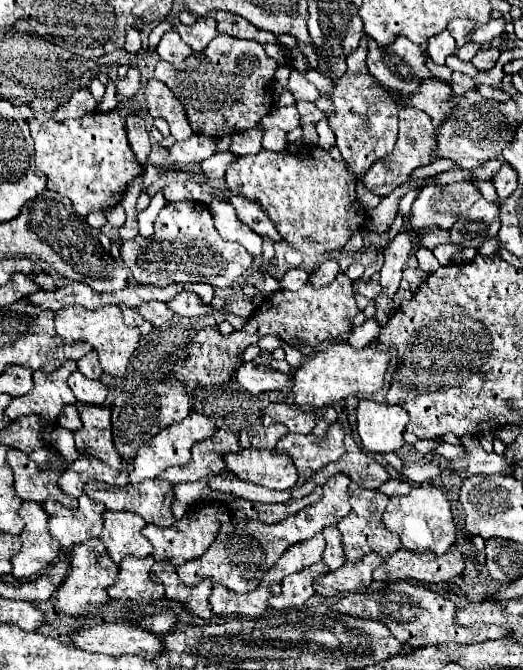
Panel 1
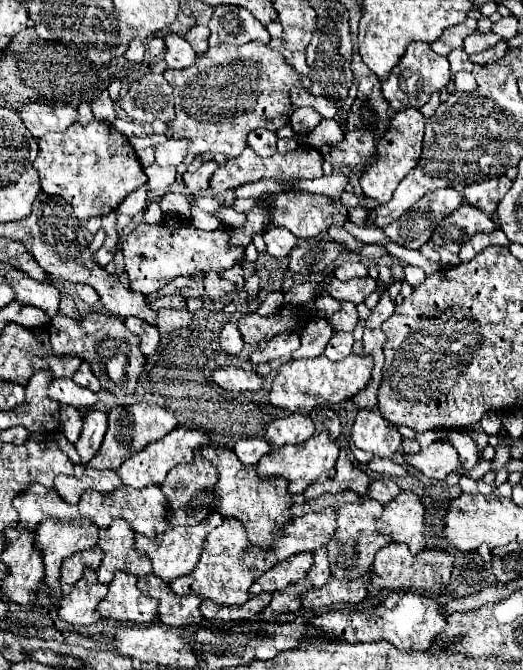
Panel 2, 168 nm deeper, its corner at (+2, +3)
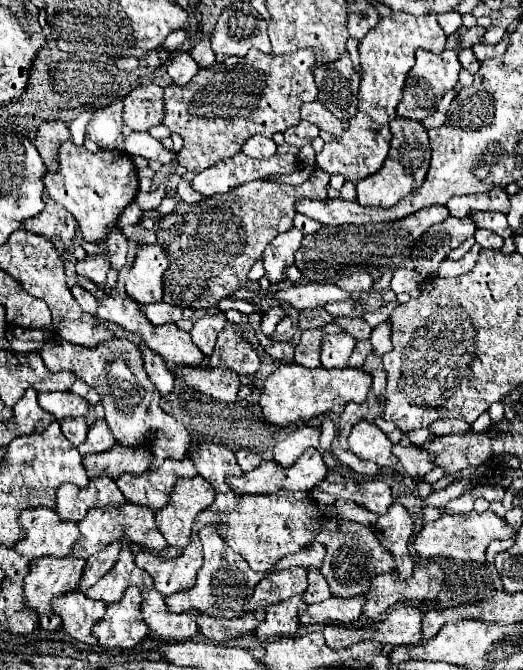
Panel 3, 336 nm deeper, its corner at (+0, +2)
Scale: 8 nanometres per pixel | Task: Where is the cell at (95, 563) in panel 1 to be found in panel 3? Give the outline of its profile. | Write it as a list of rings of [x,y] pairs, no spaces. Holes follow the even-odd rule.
[[[68,592],[52,600],[52,612],[62,618],[62,628],[84,644],[96,644],[92,626],[106,612],[102,600],[92,600],[80,592]]]

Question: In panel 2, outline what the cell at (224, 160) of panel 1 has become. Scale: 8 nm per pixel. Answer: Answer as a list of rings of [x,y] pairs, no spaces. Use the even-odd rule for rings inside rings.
[[[208,161],[208,163],[204,163],[198,171],[194,171],[194,173],[184,173],[182,175],[182,179],[184,179],[184,185],[192,191],[192,193],[202,193],[202,191],[206,191],[208,189],[208,179],[210,179],[210,175],[216,171],[216,163],[214,161]]]

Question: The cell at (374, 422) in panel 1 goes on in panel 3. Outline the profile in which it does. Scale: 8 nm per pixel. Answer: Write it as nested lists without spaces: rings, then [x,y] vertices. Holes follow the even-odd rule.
[[[360,420],[356,428],[352,428],[348,436],[348,446],[358,458],[372,460],[382,468],[388,468],[398,462],[392,454],[392,440],[374,422],[368,420]]]

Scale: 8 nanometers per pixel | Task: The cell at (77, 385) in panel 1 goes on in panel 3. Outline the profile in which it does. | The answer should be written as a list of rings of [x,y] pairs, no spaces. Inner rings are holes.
[[[70,390],[66,392],[40,392],[38,394],[38,404],[48,410],[50,414],[56,416],[56,420],[62,418],[76,418],[76,416],[86,416],[90,404],[86,398],[72,394]]]

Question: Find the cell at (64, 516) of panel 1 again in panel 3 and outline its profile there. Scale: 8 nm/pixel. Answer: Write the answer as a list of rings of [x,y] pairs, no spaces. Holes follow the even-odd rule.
[[[44,556],[44,558],[36,558],[30,562],[30,574],[24,578],[24,602],[26,606],[34,608],[38,612],[38,620],[40,620],[40,628],[44,630],[58,630],[60,628],[60,616],[52,614],[52,598],[60,596],[60,592],[72,592],[78,590],[78,582],[82,576],[82,568],[84,568],[86,560],[84,558],[76,558],[76,556]]]

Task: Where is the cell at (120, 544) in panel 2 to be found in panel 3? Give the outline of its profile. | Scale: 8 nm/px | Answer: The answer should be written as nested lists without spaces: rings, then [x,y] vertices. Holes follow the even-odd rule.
[[[122,540],[122,548],[120,556],[112,568],[112,572],[104,574],[92,588],[86,590],[86,594],[94,600],[102,600],[106,604],[112,604],[116,600],[120,600],[120,596],[124,594],[124,588],[128,588],[128,584],[132,586],[154,586],[152,576],[148,576],[148,572],[142,572],[136,564],[134,564],[134,554],[130,550],[130,540]]]

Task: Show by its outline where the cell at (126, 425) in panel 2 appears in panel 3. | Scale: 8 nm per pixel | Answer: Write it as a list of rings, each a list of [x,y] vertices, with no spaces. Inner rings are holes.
[[[114,444],[110,450],[92,454],[84,458],[84,468],[88,472],[88,478],[94,478],[98,474],[108,474],[110,478],[118,478],[124,472],[130,474],[142,474],[152,462],[152,450],[148,446],[130,448]]]

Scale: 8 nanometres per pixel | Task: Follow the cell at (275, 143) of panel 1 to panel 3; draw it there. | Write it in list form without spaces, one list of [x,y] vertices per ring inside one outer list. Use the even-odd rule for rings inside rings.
[[[250,136],[242,148],[250,158],[262,160],[262,158],[270,158],[276,154],[276,144],[272,138],[264,138],[264,136]]]

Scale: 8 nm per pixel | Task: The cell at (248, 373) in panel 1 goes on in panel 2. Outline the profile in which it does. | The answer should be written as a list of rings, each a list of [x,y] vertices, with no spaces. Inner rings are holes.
[[[222,365],[218,369],[212,371],[212,381],[222,387],[222,389],[232,389],[232,391],[258,391],[264,383],[262,377],[258,377],[254,371],[250,369],[242,369],[236,365]]]

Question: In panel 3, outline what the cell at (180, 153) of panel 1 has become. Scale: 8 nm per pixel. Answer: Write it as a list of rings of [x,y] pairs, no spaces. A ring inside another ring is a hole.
[[[132,132],[124,138],[124,152],[134,156],[144,156],[148,160],[156,160],[164,166],[170,166],[176,160],[176,152],[164,148],[158,140],[154,140],[148,132]]]

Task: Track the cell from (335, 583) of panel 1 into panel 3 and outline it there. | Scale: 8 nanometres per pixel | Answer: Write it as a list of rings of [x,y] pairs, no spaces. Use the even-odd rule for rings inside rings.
[[[330,596],[324,602],[310,604],[306,612],[300,616],[300,624],[309,625],[316,622],[318,624],[350,624],[358,620],[364,604],[366,604],[364,596],[352,596],[352,598]]]

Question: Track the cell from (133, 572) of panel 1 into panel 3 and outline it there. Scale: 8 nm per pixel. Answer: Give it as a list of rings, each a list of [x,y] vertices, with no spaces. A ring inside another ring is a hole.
[[[128,586],[122,600],[106,606],[106,614],[96,622],[94,636],[106,650],[130,650],[142,638],[150,634],[148,624],[142,618],[142,596],[136,586]]]

